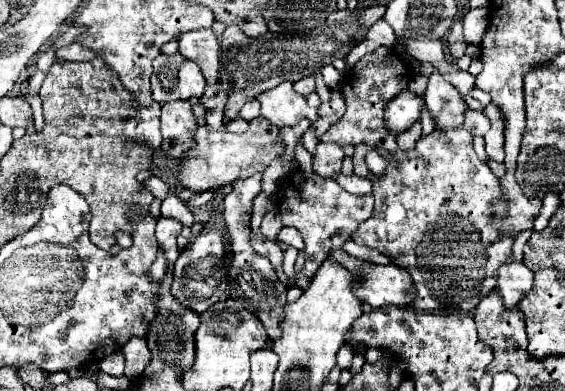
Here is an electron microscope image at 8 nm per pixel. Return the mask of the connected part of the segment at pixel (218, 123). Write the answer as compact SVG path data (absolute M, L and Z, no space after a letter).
M221 84L207 86L205 94L199 98L199 104L205 108L205 122L207 122L209 130L223 128L225 102L227 102L227 92L221 88Z

